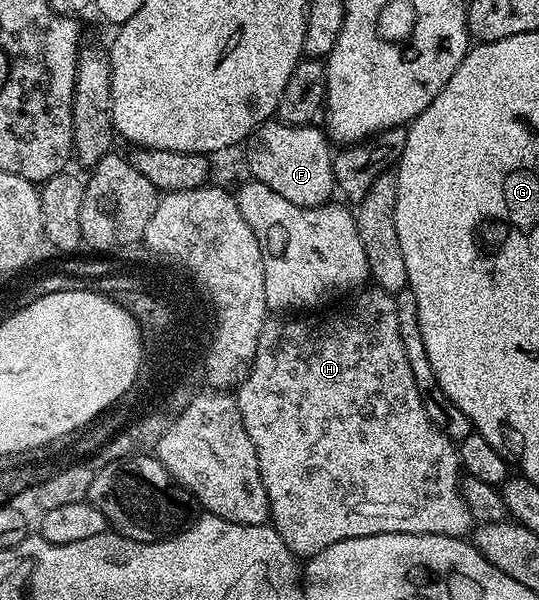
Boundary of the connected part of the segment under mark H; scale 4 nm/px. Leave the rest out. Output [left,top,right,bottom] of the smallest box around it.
[236,287,475,559]

